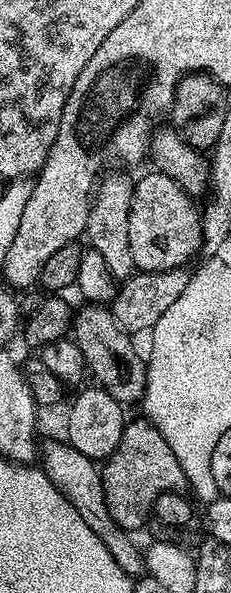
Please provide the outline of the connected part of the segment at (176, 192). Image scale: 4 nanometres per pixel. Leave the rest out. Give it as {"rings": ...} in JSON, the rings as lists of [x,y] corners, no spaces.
{"rings":[[[150,170],[147,176],[137,177],[128,214],[128,246],[132,250],[135,269],[143,272],[166,271],[189,265],[194,255],[199,255],[202,246],[202,219],[195,201],[171,176]]]}

